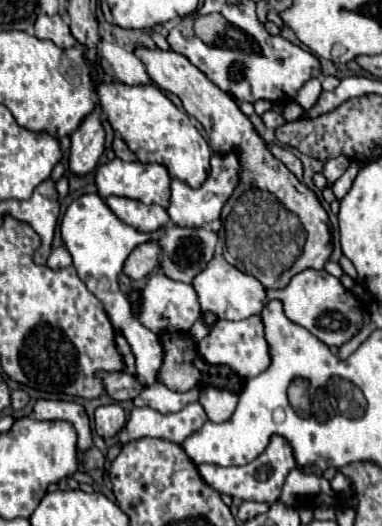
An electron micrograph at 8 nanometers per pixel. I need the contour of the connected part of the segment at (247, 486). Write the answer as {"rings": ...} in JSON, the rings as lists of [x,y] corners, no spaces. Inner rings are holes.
{"rings":[[[272,436],[268,448],[246,466],[222,468],[214,464],[200,464],[198,472],[204,478],[204,482],[212,486],[214,490],[218,490],[220,494],[228,494],[228,496],[236,496],[236,498],[252,500],[252,502],[276,502],[280,498],[280,490],[286,476],[294,468],[296,468],[296,460],[294,460],[294,452],[290,444],[282,436]]]}

